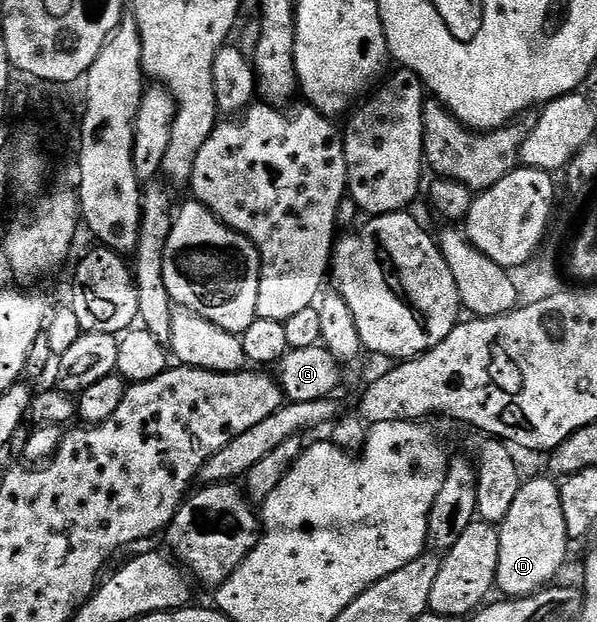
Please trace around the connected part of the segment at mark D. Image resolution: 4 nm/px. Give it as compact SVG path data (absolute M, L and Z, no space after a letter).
M527 479L498 528L500 558L496 562L494 582L503 597L531 596L534 592L542 591L551 582L557 581L554 579L558 571L566 564L566 551L572 544L564 526L560 487L553 479L550 480Z

